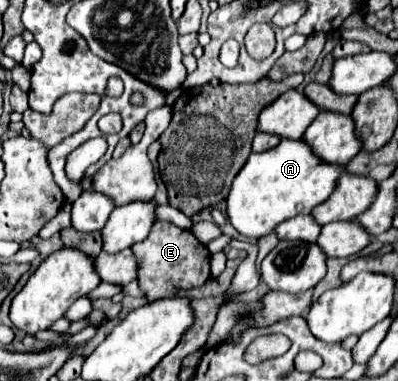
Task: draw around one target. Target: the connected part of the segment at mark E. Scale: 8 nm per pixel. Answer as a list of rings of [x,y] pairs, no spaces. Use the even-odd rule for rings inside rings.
[[[155,222],[147,240],[135,244],[131,250],[137,258],[137,282],[147,302],[175,298],[181,290],[199,288],[211,278],[209,250],[193,236],[191,230],[181,230],[169,222]]]

